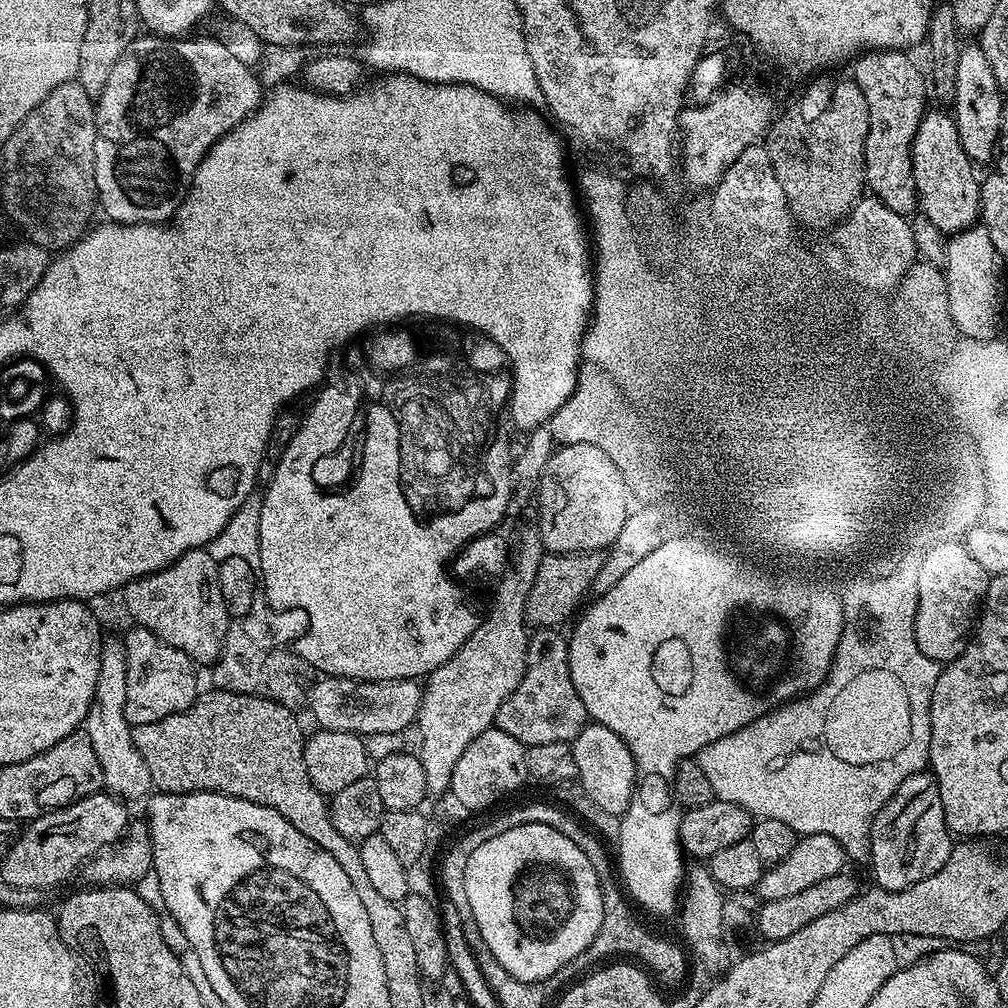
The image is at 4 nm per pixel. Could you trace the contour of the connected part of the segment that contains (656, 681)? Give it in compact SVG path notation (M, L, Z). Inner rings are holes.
M681 534L675 536L670 542L658 546L658 550L646 554L646 558L642 558L642 562L634 566L634 570L629 570L622 578L622 582L618 582L618 586L610 586L608 593L604 596L596 596L589 603L579 613L575 621L576 629L568 636L570 678L574 682L574 690L578 690L578 698L582 698L582 706L586 706L589 717L595 723L614 730L614 734L618 734L618 738L626 742L636 763L636 775L643 781L642 788L652 792L652 796L633 795L632 807L625 810L624 815L619 817L620 866L618 862L618 876L627 895L636 904L640 903L646 911L653 912L656 916L668 916L671 912L673 915L677 911L682 900L682 885L686 879L686 853L680 847L682 809L676 803L676 795L672 792L672 779L676 773L676 765L681 760L695 757L710 742L718 742L718 738L726 738L726 734L734 734L742 726L754 722L759 716L764 716L773 708L779 708L780 705L787 704L819 688L832 669L832 659L836 657L836 647L842 638L844 629L844 607L840 601L841 593L835 592L830 585L823 584L820 580L811 580L808 576L799 576L796 572L783 572L780 568L767 568L764 564L751 564L748 560L736 560L740 558L719 547L711 548L710 545L708 540L699 540L694 534L688 534L688 536Z

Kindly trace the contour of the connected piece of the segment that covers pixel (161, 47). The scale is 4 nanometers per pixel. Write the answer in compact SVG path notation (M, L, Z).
M144 34L132 41L124 51L124 56L110 70L110 78L106 78L106 86L102 89L96 106L96 141L94 142L94 174L96 175L96 191L98 204L109 221L118 224L163 224L175 216L181 202L192 188L192 179L202 162L202 158L221 140L234 126L238 126L250 113L260 106L262 80L248 69L248 64L240 56L235 56L226 45L212 36L196 36L188 34L183 38L165 38L155 34Z

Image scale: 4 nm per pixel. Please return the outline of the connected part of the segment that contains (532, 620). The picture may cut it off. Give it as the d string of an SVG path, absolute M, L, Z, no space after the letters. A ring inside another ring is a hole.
M553 552L545 554L542 558L542 566L538 566L538 578L534 578L534 586L530 586L530 594L526 598L527 623L533 629L559 629L564 626L560 624L566 623L568 619L571 621L581 611L585 601L589 599L592 583L604 559L605 557L600 552L587 554Z

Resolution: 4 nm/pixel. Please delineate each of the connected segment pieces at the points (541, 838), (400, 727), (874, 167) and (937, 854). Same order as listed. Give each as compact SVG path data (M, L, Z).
M522 825L482 843L466 865L465 884L482 939L490 952L522 982L548 982L559 968L585 955L602 926L603 898L598 874L582 850L550 826Z
M324 676L317 679L308 696L307 707L312 708L312 716L323 730L335 732L355 732L365 738L376 734L407 733L407 728L417 723L420 715L422 688L416 680L366 680L357 682L339 676Z
M868 50L855 57L856 65L850 72L851 79L855 80L862 90L866 98L866 106L870 110L870 130L866 134L864 151L864 178L867 191L877 196L887 208L905 218L911 217L918 208L912 169L912 143L926 111L924 99L930 96L929 89L926 87L925 73L923 76L919 66L908 56L911 55L904 50Z
M928 770L910 774L872 820L870 869L875 887L897 892L930 878L930 874L938 874L953 847L954 836L946 826L935 776Z

